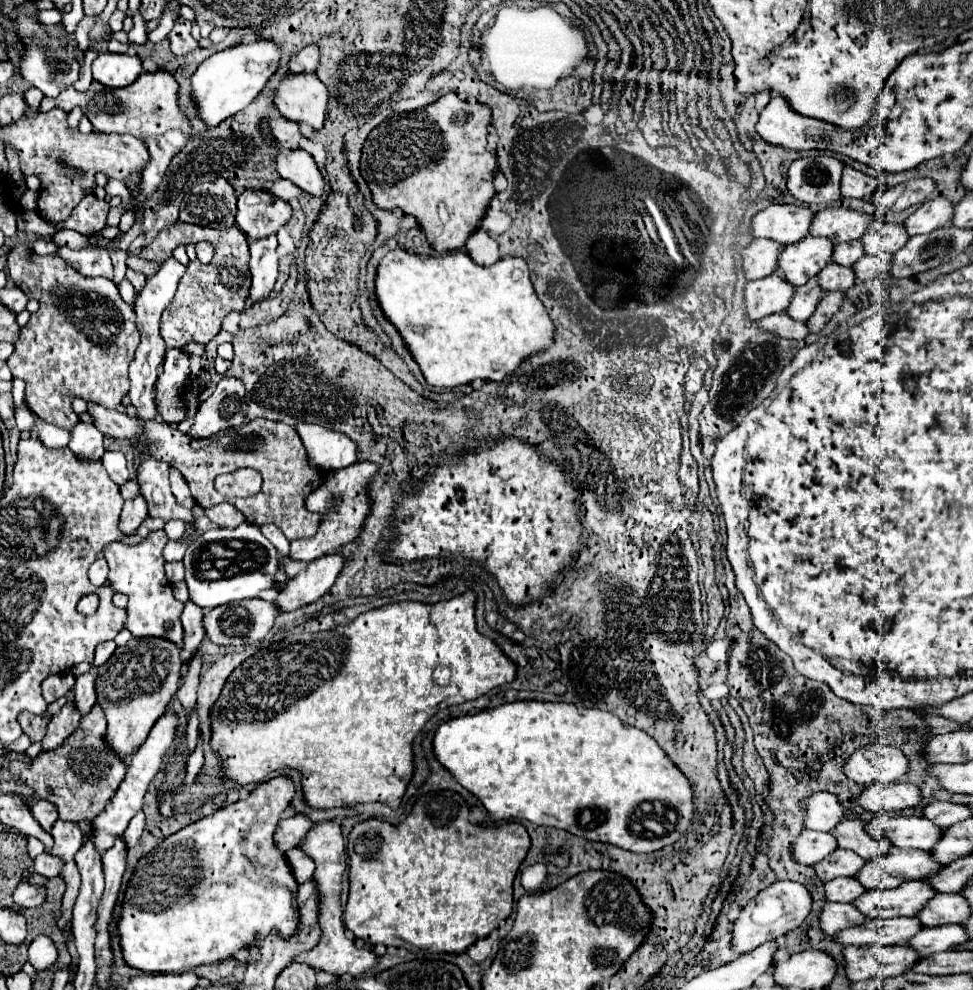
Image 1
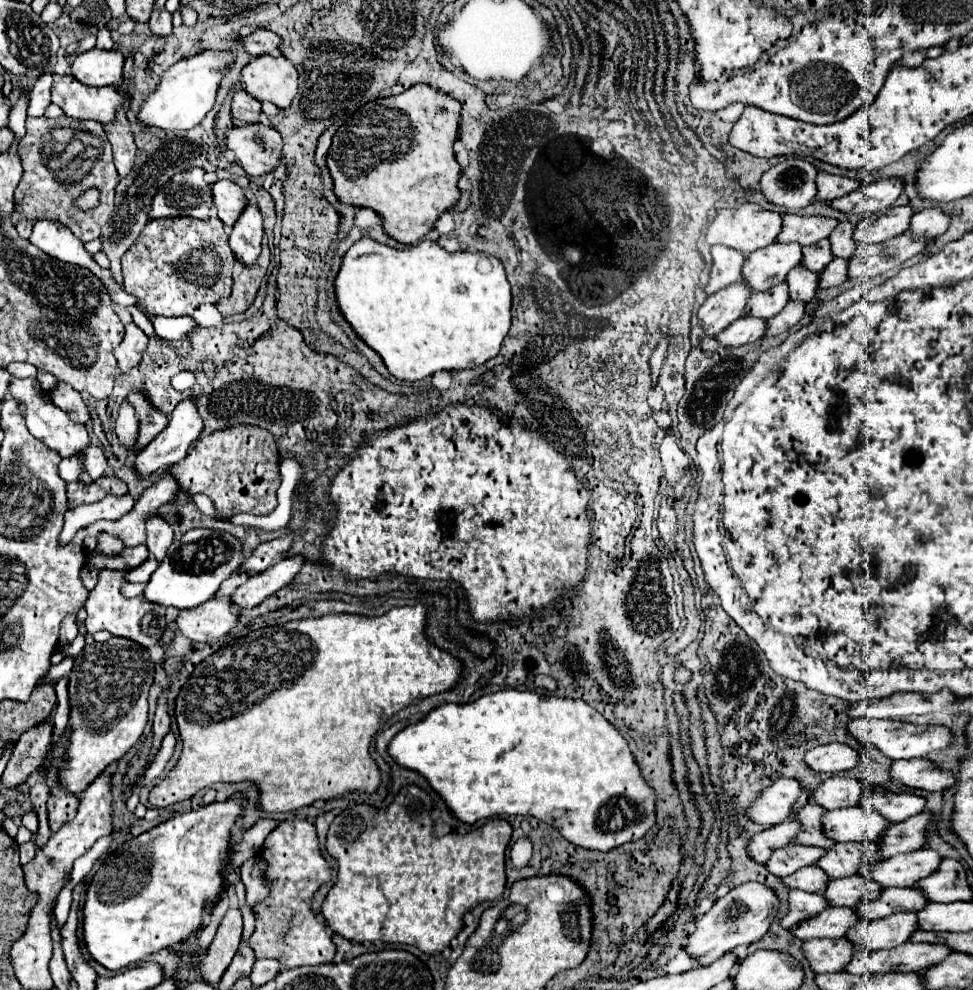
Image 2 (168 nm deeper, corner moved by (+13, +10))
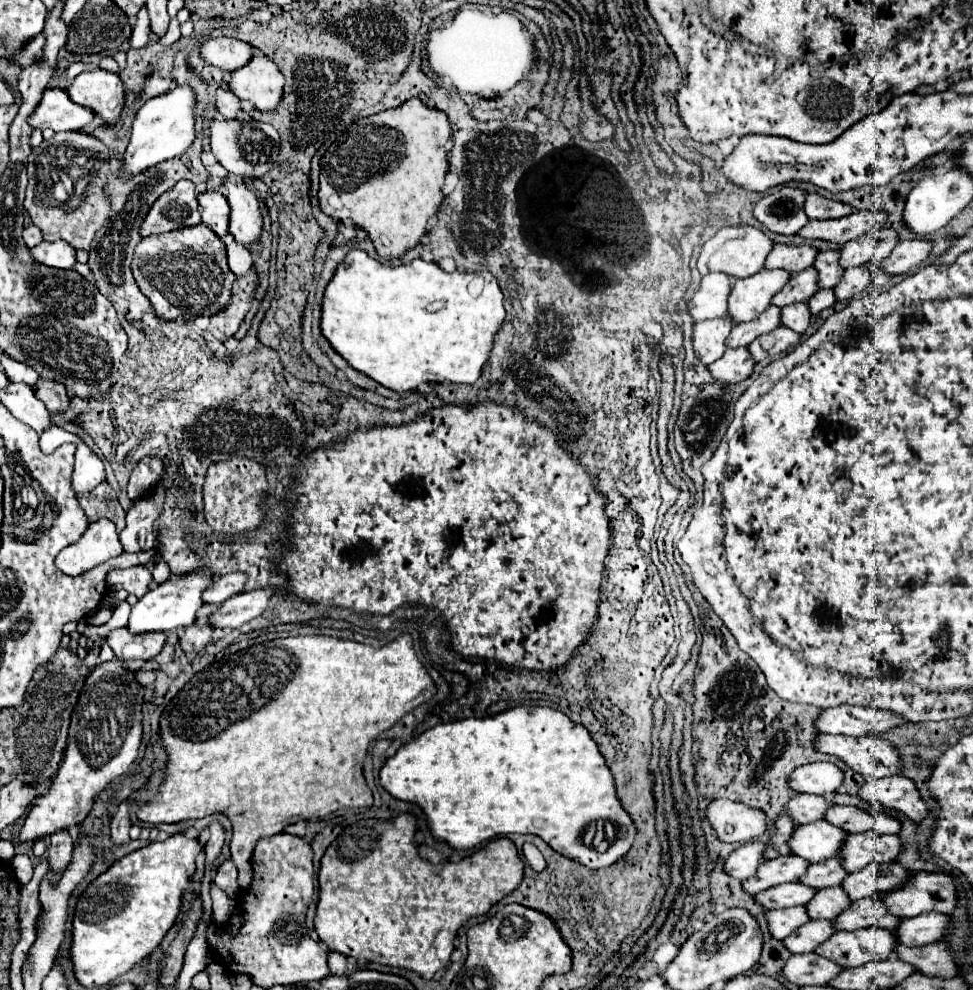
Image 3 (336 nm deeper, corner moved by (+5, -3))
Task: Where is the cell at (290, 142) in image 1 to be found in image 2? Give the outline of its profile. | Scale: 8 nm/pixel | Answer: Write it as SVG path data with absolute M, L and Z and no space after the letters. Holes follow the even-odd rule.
M237 90L231 98L231 116L235 122L259 122L261 104L247 92Z

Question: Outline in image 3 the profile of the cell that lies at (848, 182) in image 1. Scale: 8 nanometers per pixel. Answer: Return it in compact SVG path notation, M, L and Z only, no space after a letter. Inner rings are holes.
M809 193L805 199L805 213L809 219L839 219L853 211L851 205L823 197L819 193Z

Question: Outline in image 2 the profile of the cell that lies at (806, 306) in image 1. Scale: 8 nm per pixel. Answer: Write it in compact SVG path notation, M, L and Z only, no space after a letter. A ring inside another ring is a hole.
M781 282L765 292L755 292L753 296L749 296L749 304L745 306L745 314L741 316L755 316L755 318L769 320L775 314L779 314L787 302L789 302L787 284Z

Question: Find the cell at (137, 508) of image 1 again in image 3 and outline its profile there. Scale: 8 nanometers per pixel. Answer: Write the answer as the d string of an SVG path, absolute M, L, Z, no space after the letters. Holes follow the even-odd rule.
M97 519L89 523L85 533L73 545L67 545L55 559L59 571L67 575L81 575L85 569L99 565L123 551L115 523Z

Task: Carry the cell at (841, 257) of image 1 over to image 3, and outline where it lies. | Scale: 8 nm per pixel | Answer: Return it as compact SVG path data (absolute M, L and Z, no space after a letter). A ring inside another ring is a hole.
M815 267L803 269L799 273L795 273L789 281L789 285L785 285L785 289L781 289L781 293L777 293L777 297L773 297L773 305L777 307L785 307L797 301L807 301L809 297L813 297L819 291L819 275Z

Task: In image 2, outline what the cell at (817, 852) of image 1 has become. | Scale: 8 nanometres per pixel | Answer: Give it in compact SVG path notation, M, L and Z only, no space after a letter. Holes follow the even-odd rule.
M785 820L781 824L775 824L771 828L765 828L763 832L757 832L749 844L747 844L747 856L751 860L757 860L759 864L763 864L765 860L769 860L769 856L773 854L773 850L791 844L791 838L801 830L801 824L795 820Z

